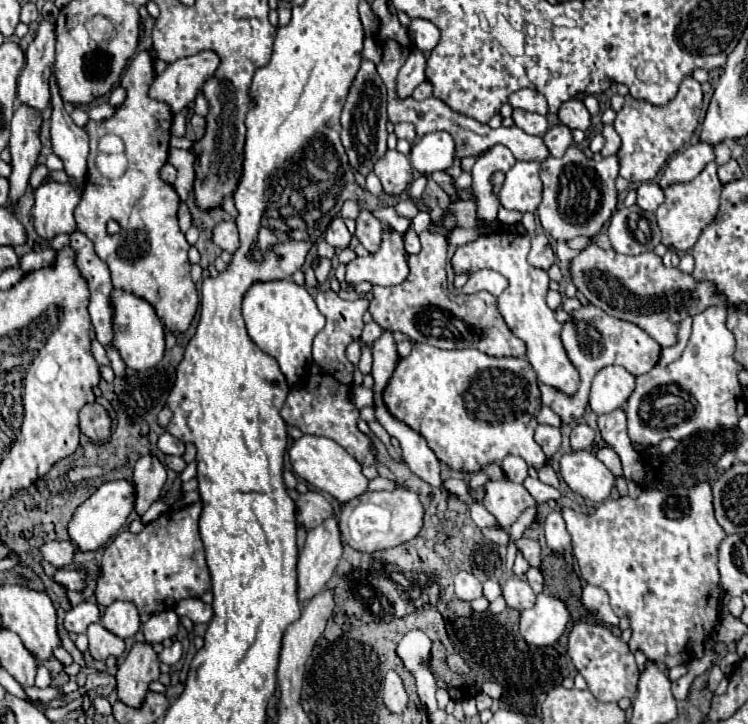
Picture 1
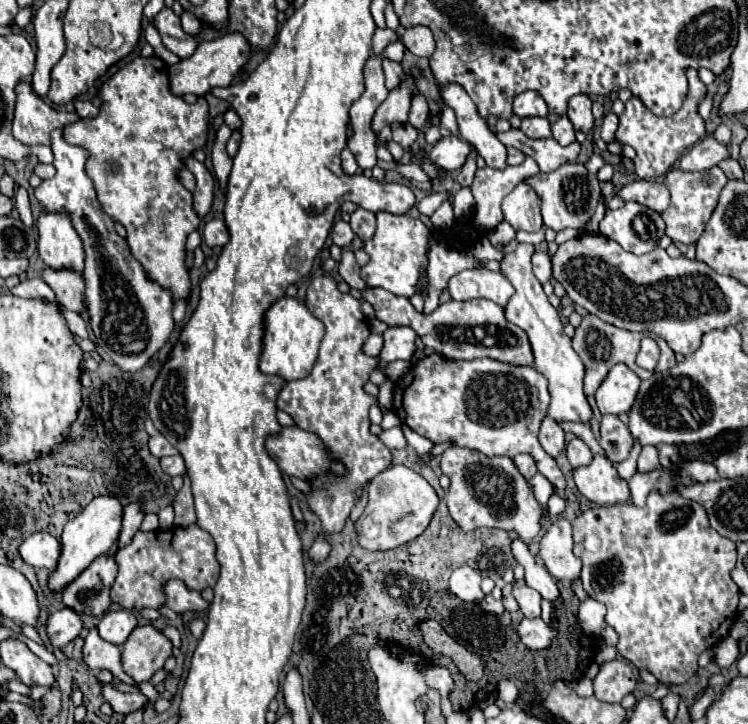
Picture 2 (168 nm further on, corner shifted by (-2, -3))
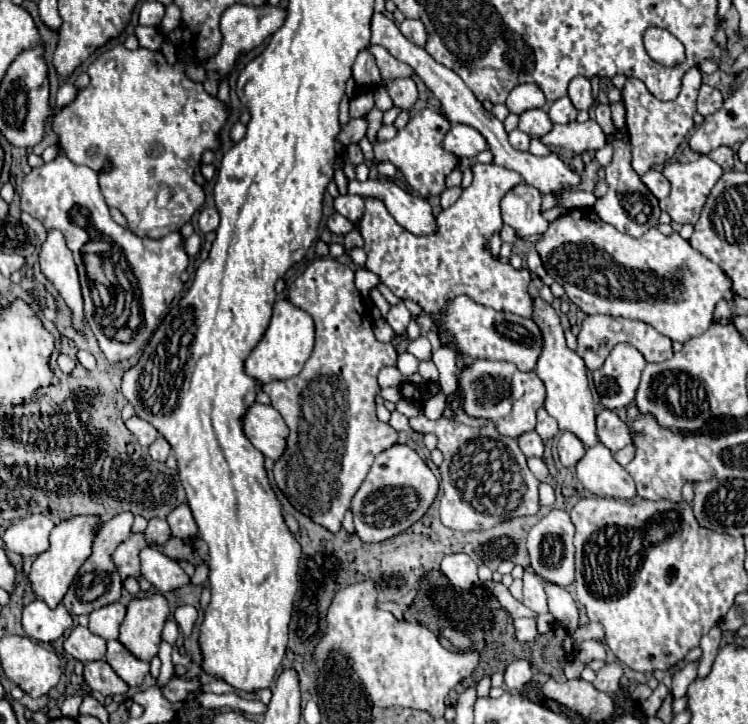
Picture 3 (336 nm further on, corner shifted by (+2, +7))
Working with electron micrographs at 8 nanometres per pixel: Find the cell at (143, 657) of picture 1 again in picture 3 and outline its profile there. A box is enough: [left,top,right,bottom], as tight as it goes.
[118,593,168,661]

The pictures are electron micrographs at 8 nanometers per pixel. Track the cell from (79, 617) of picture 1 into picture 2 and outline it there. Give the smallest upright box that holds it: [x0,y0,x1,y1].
[48,609,82,647]

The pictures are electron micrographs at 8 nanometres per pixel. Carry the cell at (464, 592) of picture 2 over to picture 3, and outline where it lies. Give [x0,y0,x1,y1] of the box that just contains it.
[440,553,480,589]

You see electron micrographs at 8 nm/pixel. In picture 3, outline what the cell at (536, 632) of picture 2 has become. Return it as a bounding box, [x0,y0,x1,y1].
[514,619,538,643]

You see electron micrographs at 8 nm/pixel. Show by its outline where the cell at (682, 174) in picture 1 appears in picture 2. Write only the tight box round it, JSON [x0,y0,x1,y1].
[678,135,730,171]

